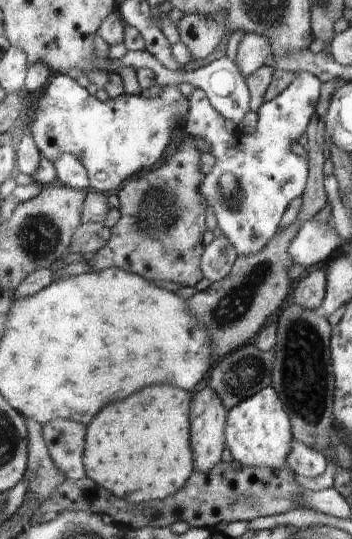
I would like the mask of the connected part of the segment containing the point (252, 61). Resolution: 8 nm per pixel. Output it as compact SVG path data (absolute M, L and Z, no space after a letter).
M245 33L239 42L235 63L245 78L263 66L272 53L273 47L267 35Z

